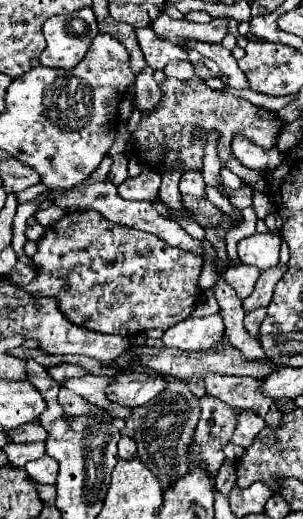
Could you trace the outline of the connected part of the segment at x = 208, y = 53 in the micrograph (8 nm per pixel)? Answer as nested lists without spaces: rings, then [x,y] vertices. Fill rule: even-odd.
[[[188,42],[190,48],[198,50],[204,58],[214,60],[222,74],[228,78],[228,86],[236,88],[236,90],[248,90],[250,86],[246,84],[246,76],[242,76],[242,70],[238,68],[234,56],[230,50],[226,50],[224,46],[216,46],[216,44],[206,44],[206,42]]]

